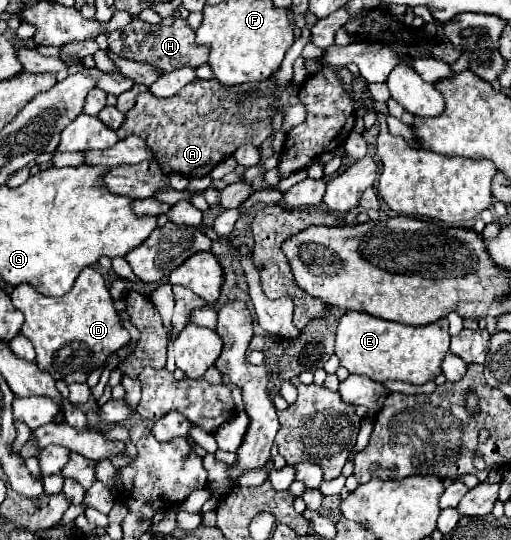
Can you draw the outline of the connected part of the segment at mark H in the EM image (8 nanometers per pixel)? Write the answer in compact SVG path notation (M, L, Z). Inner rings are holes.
M134 18L126 28L114 30L112 34L108 34L108 44L110 44L110 52L114 52L122 58L136 60L136 62L154 64L156 68L160 66L164 74L184 68L184 66L198 68L208 62L208 54L210 54L210 48L206 44L202 44L202 46L196 44L196 32L190 28L188 20L182 20L182 18L176 18L174 24L170 24L170 26L148 24L140 18Z

